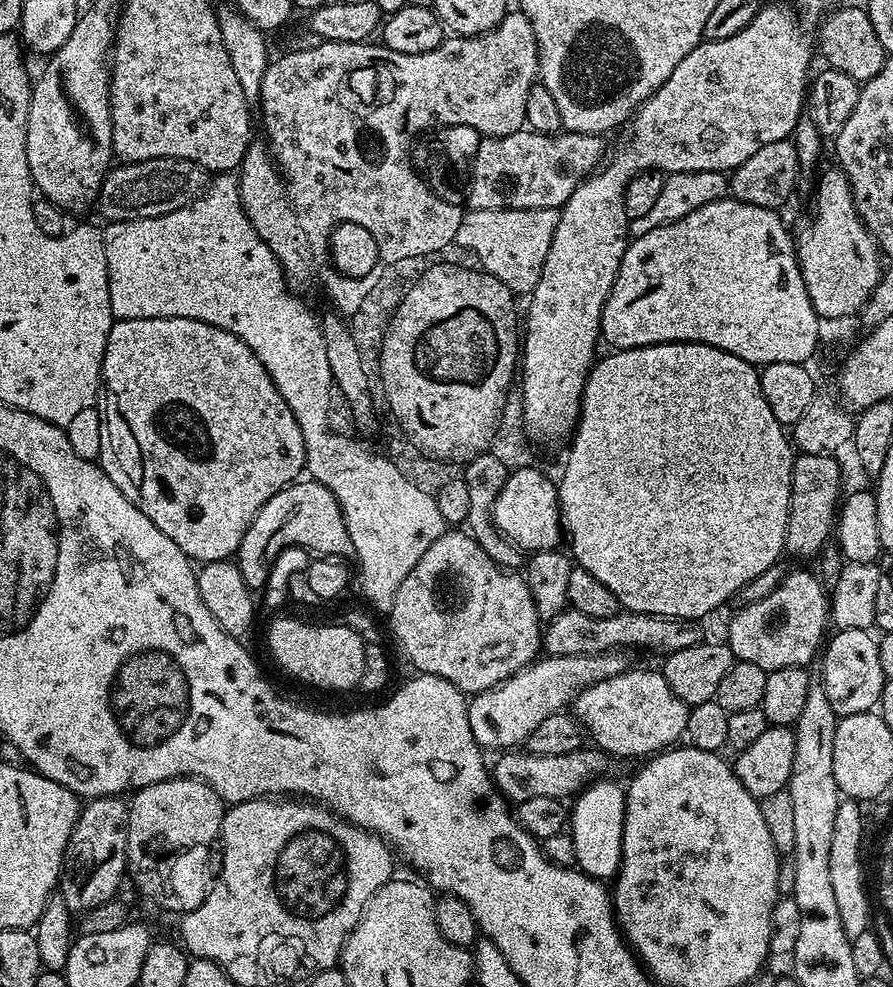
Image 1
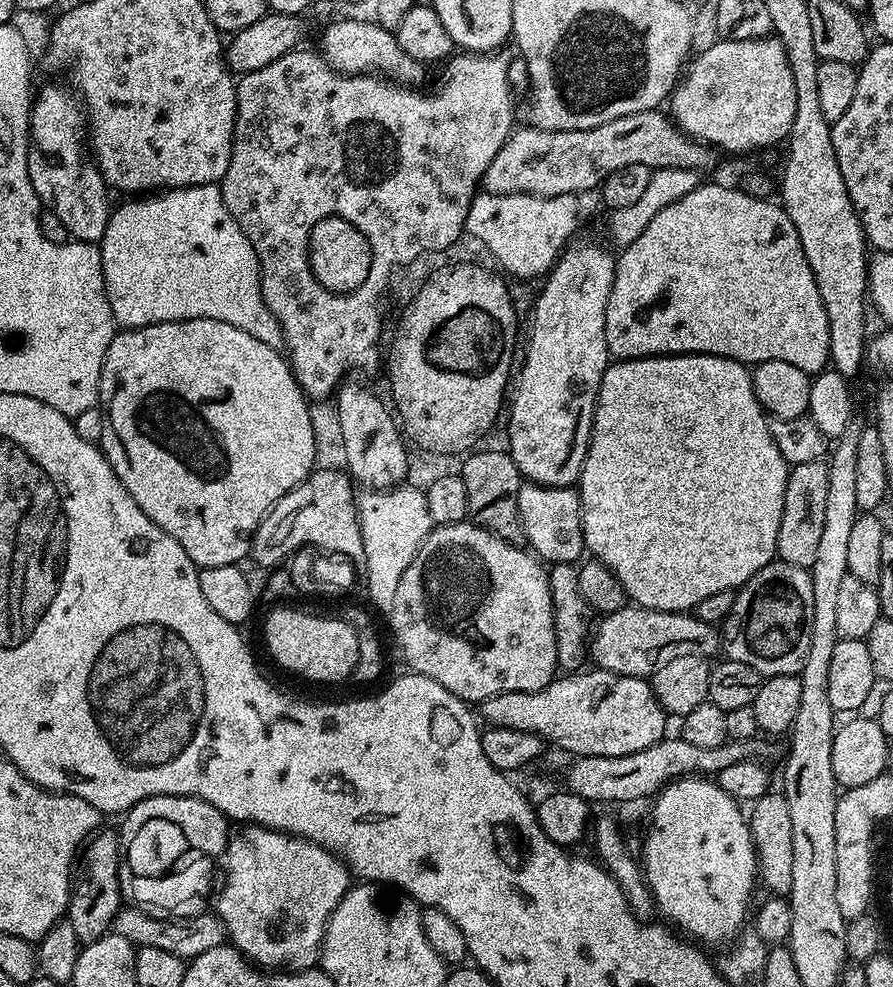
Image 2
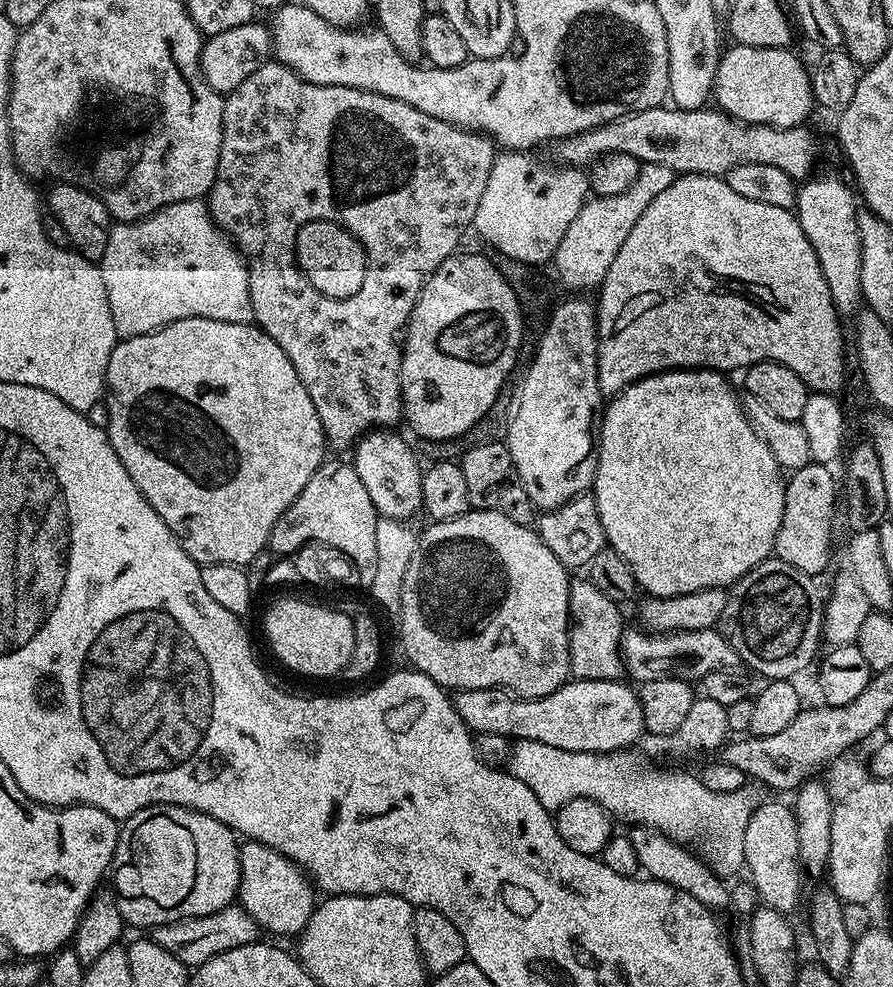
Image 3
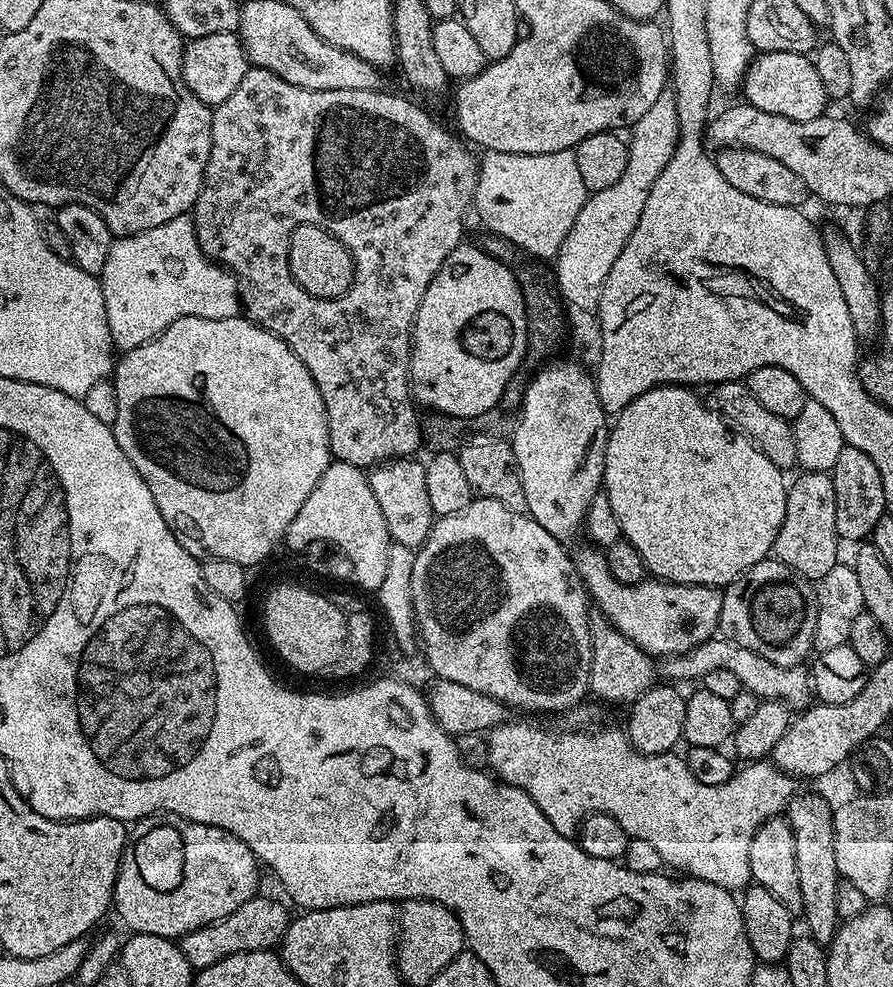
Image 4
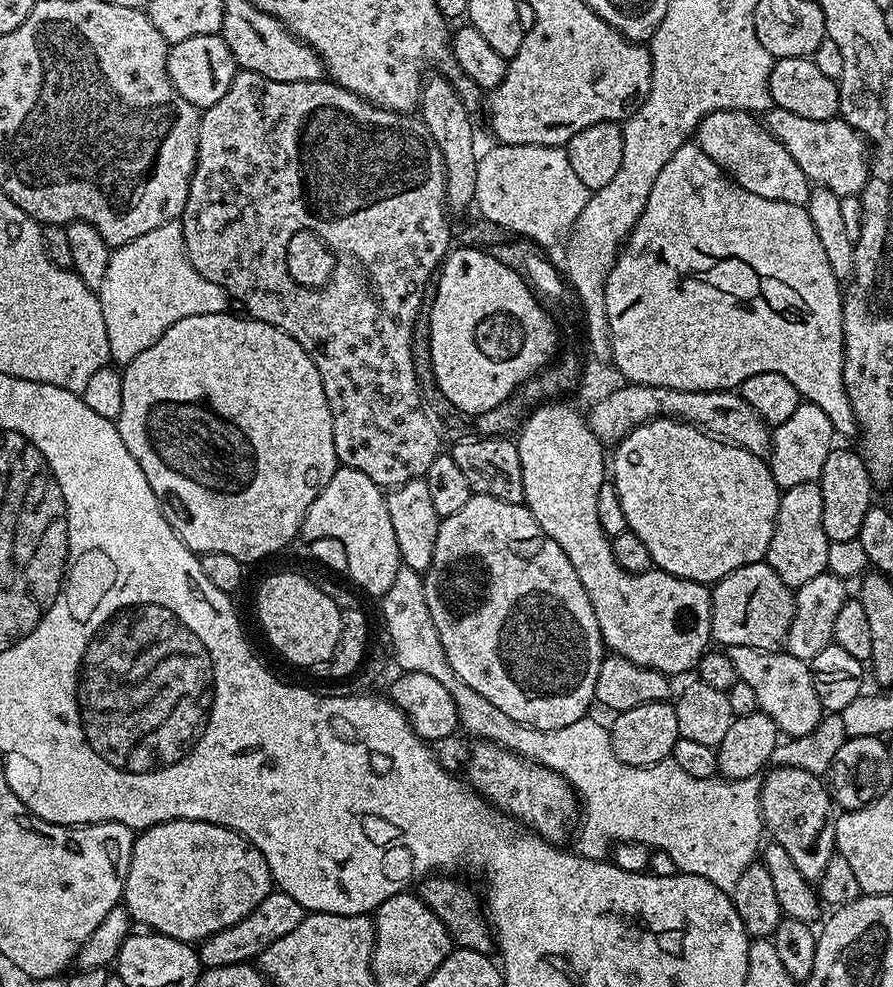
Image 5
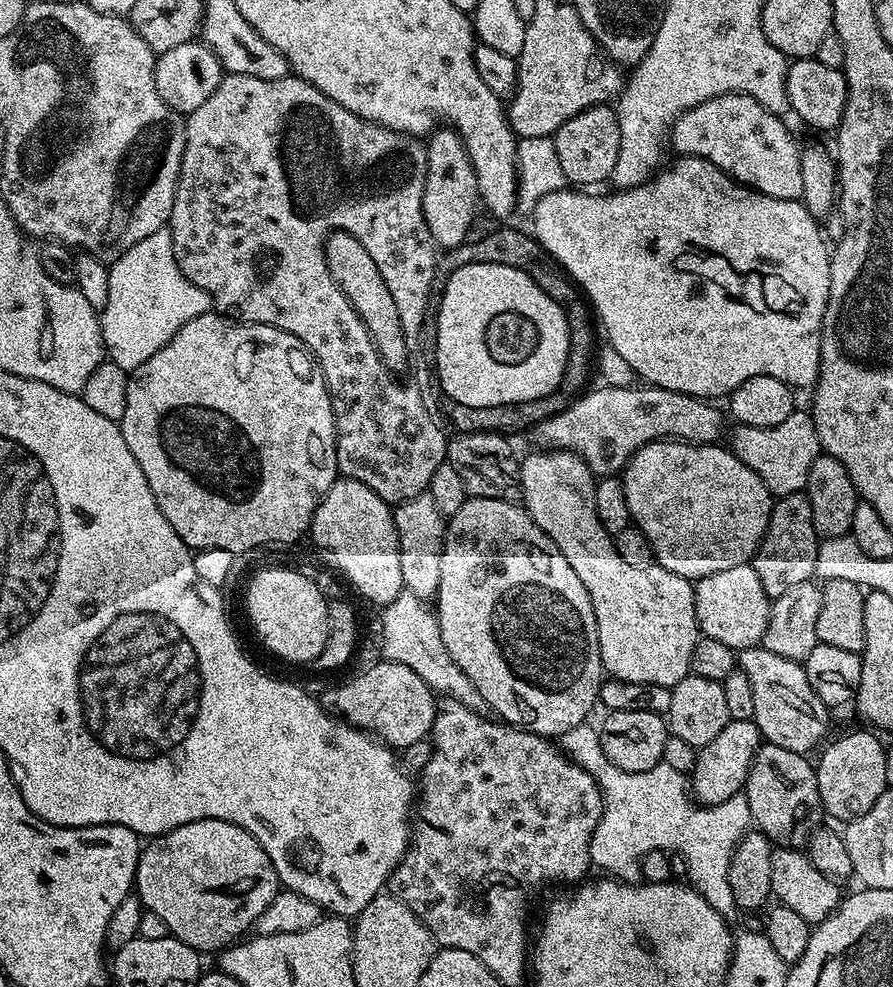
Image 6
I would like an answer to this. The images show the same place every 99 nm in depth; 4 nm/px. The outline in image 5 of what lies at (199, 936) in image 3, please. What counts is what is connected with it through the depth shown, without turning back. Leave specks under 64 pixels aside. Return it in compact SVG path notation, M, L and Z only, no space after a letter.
M279 890L268 893L242 922L234 922L234 926L226 926L226 930L218 930L218 934L207 936L199 941L198 951L200 963L205 969L217 968L218 966L234 966L235 964L246 964L255 961L264 953L278 938L286 938L286 934L294 934L294 929L300 925L306 915L306 909L290 894Z

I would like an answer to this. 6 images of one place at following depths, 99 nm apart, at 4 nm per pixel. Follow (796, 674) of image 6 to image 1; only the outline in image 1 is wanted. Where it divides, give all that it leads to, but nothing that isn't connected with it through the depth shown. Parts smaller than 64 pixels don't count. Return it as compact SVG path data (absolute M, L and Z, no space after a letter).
M570 606L565 608L562 614L552 617L542 628L542 648L549 656L589 656L599 652L610 652L613 650L625 650L624 648L649 648L652 652L667 654L677 652L686 646L694 646L701 643L699 623L690 620L672 620L669 616L647 616L641 612L630 612L621 610L610 618L586 618L578 610Z

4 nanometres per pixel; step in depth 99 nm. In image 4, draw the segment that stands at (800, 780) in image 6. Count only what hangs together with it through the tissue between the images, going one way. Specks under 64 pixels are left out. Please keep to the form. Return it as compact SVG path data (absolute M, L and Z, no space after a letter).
M812 790L793 796L786 809L786 819L794 834L794 859L798 861L798 883L802 890L802 919L807 935L819 944L829 945L841 923L837 909L837 886L842 879L834 859L834 809Z

